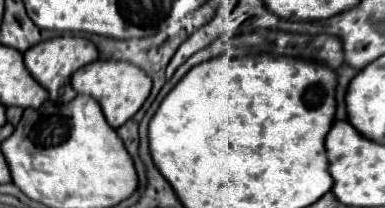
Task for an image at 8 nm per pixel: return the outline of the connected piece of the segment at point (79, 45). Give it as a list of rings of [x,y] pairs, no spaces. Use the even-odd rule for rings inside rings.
[[[58,36],[58,38],[52,38],[52,40],[44,40],[44,42],[36,44],[36,46],[32,46],[24,54],[26,68],[50,92],[50,100],[54,100],[54,102],[58,98],[60,98],[60,102],[74,98],[74,92],[70,90],[70,76],[78,68],[94,62],[96,58],[98,58],[98,48],[90,40],[86,40],[82,36]]]

